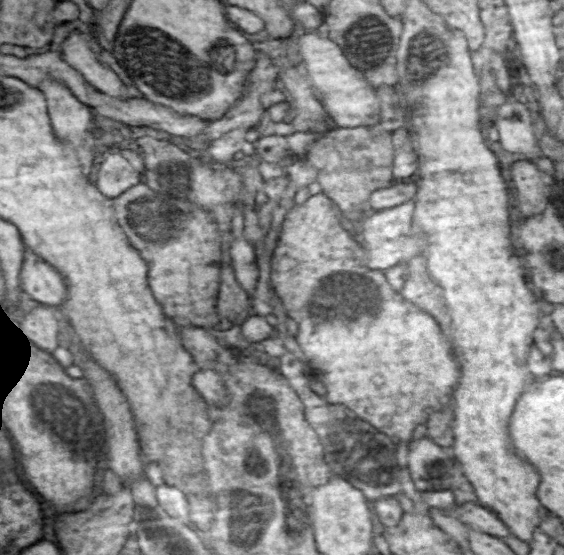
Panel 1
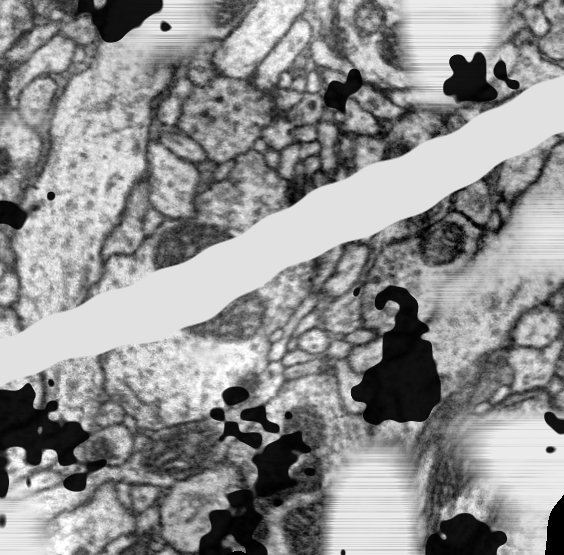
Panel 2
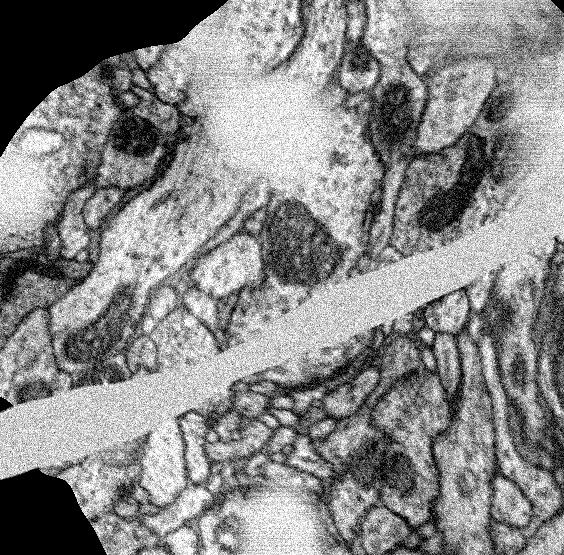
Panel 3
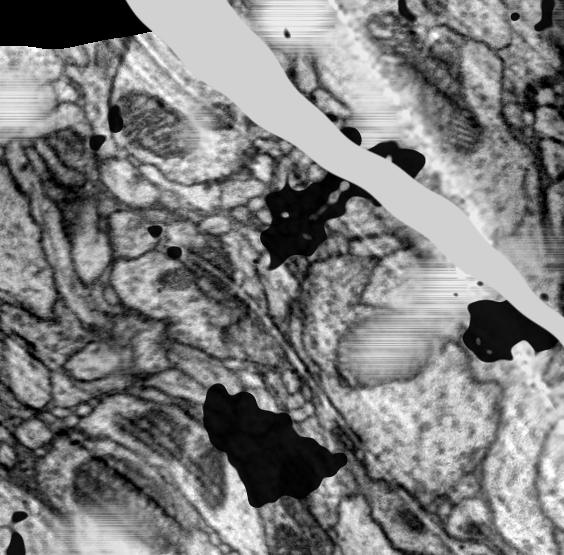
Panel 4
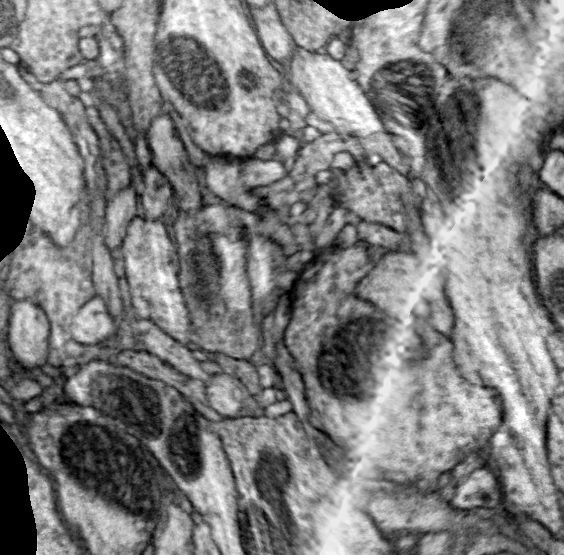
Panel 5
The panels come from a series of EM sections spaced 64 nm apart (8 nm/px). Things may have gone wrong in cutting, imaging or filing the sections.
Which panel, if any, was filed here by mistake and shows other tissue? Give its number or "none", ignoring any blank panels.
none

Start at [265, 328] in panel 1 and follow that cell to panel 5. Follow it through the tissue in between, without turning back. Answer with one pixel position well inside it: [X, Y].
[266, 375]

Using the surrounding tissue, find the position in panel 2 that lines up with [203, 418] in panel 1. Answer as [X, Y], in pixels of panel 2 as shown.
[361, 435]

